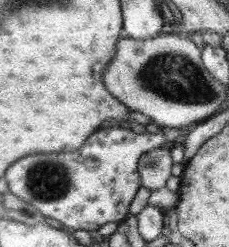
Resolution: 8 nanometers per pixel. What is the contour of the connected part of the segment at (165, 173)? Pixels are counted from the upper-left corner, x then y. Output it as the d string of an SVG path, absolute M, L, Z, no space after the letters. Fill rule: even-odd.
M170 145L143 153L139 157L138 163L141 185L150 191L165 187L167 179L172 175L171 167L173 163Z

